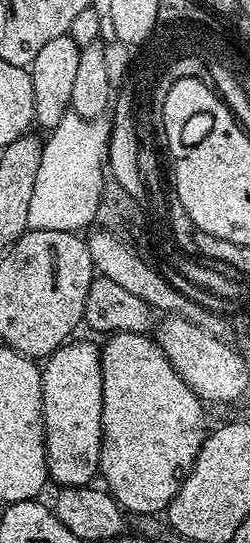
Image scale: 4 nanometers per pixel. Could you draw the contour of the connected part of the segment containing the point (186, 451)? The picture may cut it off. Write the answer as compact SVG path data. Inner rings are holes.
M116 332L107 340L100 348L104 378L100 476L106 479L105 487L114 501L127 513L162 514L198 457L204 439L204 404L149 335Z

